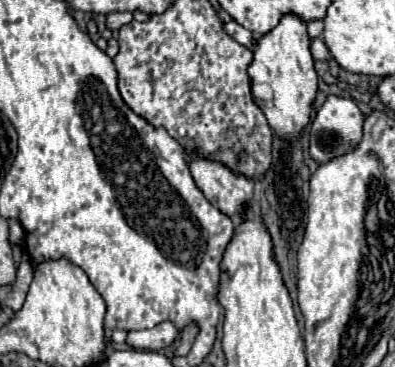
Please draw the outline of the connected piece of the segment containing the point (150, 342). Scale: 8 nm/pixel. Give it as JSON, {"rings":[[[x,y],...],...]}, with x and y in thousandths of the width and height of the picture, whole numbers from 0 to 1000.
{"rings":[[[408,877],[382,899],[342,899],[322,910],[322,937],[347,954],[408,954],[438,937],[453,899],[438,877]]]}

